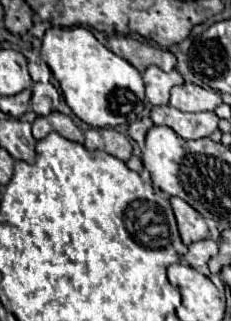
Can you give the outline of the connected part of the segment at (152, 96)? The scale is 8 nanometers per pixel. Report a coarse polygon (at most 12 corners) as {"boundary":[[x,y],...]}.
{"boundary":[[149,67],[145,93],[153,105],[167,105],[169,91],[183,83],[179,71]]}

